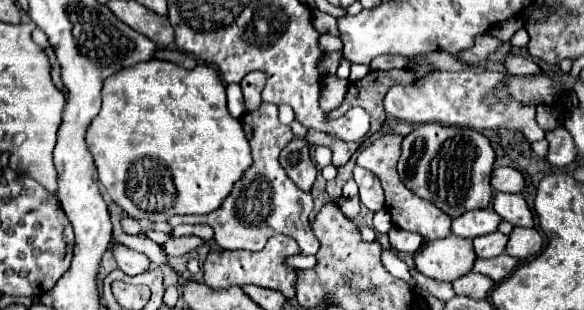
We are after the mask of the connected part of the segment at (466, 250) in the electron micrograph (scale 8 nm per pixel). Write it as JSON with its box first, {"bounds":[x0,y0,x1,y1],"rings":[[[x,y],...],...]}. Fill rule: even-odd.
{"bounds":[414,234,476,282],"rings":[[[454,234],[422,244],[414,252],[416,268],[428,276],[442,282],[452,282],[468,274],[474,266],[476,254],[470,238],[458,238]]]}

